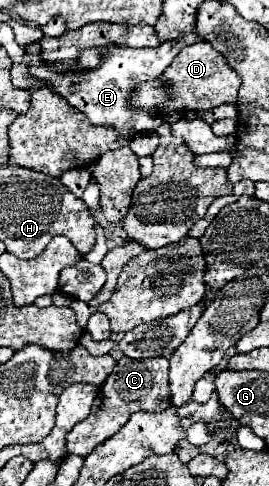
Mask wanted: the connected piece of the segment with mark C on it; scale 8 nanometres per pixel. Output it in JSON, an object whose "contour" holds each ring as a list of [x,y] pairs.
{"contour":[[[123,356],[111,376],[103,382],[95,404],[91,408],[91,414],[73,426],[73,430],[67,434],[67,454],[75,454],[75,456],[89,456],[97,444],[101,444],[103,440],[111,438],[115,432],[119,432],[119,428],[129,420],[131,414],[135,412],[163,412],[171,406],[171,396],[169,396],[169,360],[159,356],[159,358],[151,358],[151,360],[133,360]]]}

